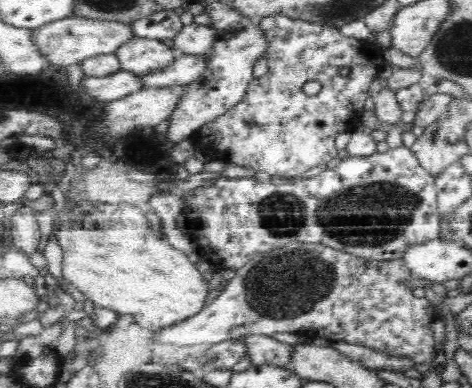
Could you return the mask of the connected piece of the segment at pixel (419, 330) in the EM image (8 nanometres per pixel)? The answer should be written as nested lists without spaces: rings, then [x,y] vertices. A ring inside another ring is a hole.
[[[293,241],[288,245],[277,247],[271,251],[254,254],[253,257],[246,261],[241,269],[236,270],[235,276],[225,282],[221,293],[210,303],[207,304],[203,311],[200,311],[195,318],[184,321],[183,324],[174,325],[171,328],[161,330],[161,337],[157,337],[157,341],[167,344],[175,344],[183,347],[183,345],[197,345],[197,343],[216,344],[229,340],[246,338],[247,336],[271,336],[273,333],[298,333],[304,336],[310,336],[313,339],[334,339],[335,341],[346,341],[347,343],[362,343],[373,349],[380,349],[389,355],[400,355],[401,357],[414,357],[420,365],[425,366],[427,361],[434,358],[435,337],[433,336],[433,321],[437,318],[435,304],[423,297],[415,297],[405,281],[411,281],[415,278],[411,265],[404,258],[386,258],[381,261],[380,258],[361,257],[360,254],[349,253],[348,250],[333,249],[319,243],[299,243]]]

